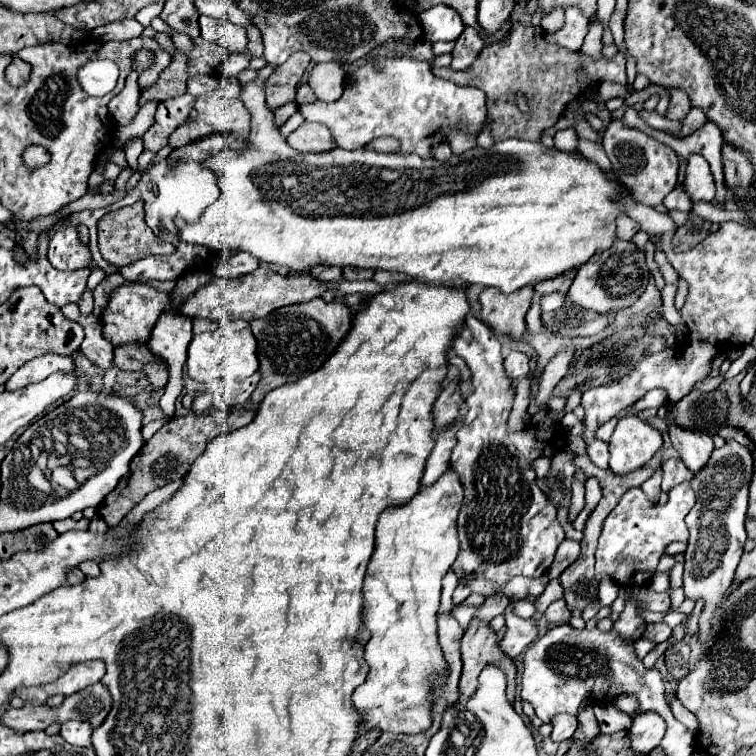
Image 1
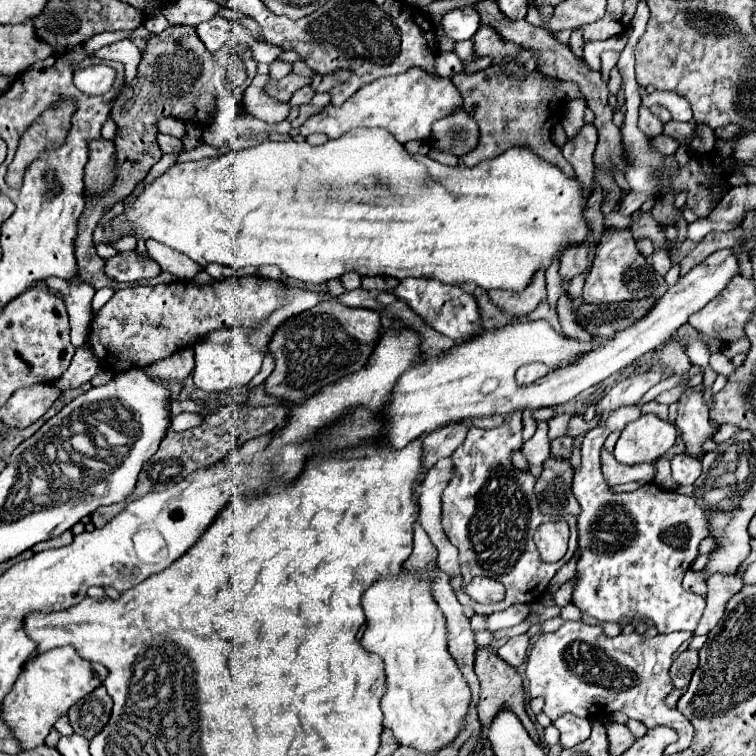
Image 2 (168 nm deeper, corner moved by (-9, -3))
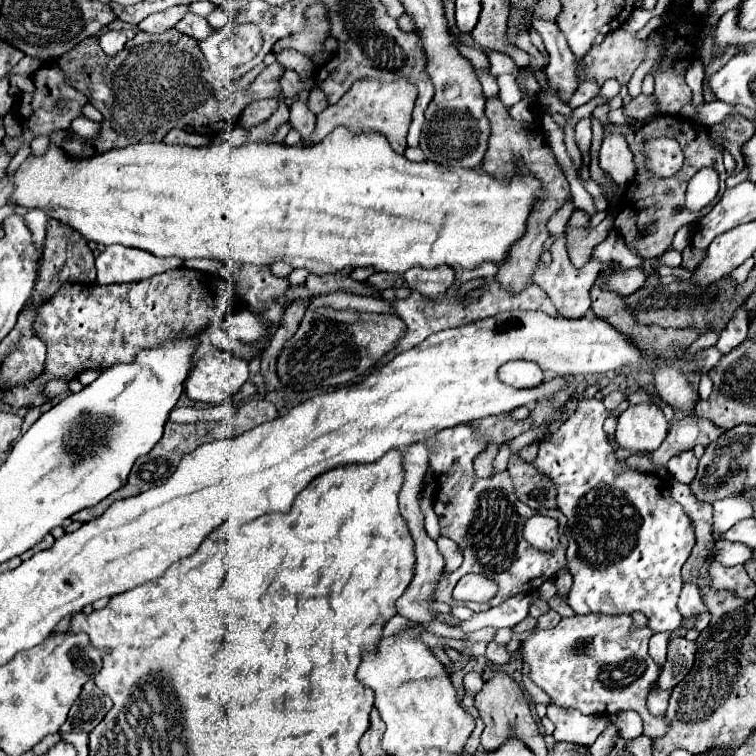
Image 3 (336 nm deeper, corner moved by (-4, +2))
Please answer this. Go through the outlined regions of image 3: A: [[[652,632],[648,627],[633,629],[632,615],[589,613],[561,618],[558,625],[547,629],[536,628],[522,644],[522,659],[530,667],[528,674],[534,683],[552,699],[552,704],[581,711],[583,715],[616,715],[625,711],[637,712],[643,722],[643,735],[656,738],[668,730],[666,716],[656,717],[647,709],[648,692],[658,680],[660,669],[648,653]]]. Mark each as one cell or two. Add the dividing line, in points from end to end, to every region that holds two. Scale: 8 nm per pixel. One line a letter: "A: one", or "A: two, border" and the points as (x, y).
A: one

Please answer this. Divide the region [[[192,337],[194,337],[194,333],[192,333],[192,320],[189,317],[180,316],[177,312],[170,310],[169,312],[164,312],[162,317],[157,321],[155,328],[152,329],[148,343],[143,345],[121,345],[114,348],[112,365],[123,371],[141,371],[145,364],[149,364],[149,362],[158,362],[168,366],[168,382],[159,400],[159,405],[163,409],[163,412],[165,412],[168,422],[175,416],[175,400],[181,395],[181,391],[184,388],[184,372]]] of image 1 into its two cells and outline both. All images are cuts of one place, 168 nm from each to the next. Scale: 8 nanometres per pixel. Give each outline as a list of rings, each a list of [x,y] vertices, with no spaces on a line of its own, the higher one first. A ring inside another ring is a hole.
[[[170,310],[169,312],[164,312],[162,317],[157,321],[155,328],[152,329],[149,342],[146,343],[149,351],[153,355],[163,359],[168,366],[168,382],[159,400],[159,405],[163,409],[163,412],[165,412],[168,422],[175,416],[175,400],[181,395],[181,391],[184,388],[184,372],[192,337],[194,337],[194,333],[192,333],[192,320],[189,317],[180,316],[177,312]]]
[[[128,344],[114,348],[112,365],[115,365],[115,367],[123,371],[141,371],[145,364],[149,364],[149,362],[158,362],[167,366],[167,363],[165,363],[163,359],[160,359],[160,357],[153,355],[153,353],[149,351],[146,344]]]

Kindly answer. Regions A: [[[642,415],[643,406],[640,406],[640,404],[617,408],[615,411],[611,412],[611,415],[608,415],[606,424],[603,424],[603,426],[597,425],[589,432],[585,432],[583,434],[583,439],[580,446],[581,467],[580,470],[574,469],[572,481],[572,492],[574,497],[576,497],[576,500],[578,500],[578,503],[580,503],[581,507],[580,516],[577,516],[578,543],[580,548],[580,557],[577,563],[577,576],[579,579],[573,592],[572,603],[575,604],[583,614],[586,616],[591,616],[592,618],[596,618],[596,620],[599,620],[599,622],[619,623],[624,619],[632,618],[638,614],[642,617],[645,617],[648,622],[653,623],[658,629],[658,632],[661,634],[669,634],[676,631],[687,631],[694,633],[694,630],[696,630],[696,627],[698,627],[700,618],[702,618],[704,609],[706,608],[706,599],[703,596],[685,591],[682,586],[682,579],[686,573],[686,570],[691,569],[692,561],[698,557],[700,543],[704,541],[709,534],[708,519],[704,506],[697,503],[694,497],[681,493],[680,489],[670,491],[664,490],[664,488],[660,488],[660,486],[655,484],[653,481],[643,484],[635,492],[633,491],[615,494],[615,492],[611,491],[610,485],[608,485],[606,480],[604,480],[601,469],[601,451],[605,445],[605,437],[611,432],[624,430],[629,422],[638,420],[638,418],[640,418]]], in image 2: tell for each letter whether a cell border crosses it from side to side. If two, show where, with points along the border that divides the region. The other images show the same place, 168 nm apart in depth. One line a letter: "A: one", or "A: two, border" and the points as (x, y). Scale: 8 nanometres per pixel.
A: one

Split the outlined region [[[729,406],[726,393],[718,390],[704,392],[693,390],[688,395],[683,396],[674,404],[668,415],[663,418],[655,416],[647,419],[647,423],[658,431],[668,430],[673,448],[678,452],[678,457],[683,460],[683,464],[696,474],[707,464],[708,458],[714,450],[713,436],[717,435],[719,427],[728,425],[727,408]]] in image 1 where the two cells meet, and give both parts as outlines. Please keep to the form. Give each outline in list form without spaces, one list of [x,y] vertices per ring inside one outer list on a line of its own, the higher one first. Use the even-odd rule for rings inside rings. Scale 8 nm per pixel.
[[[692,389],[674,404],[667,416],[651,417],[647,419],[647,423],[661,432],[668,430],[668,424],[674,424],[685,429],[702,430],[715,436],[719,427],[728,425],[728,406],[726,393],[718,390],[702,393]]]
[[[668,424],[668,434],[683,464],[692,474],[698,473],[714,450],[713,436],[702,430],[685,429],[674,424]]]

